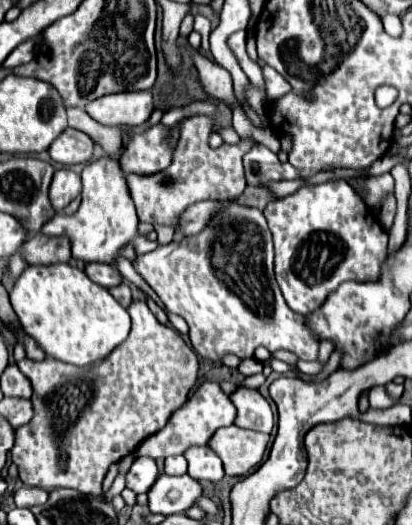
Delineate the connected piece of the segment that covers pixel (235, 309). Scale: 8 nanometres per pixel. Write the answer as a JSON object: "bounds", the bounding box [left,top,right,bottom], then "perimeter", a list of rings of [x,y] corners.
{"bounds":[132,202,322,362],"perimeter":[[[230,202],[216,214],[216,218],[212,218],[212,222],[200,234],[182,238],[178,242],[174,240],[166,246],[158,246],[148,254],[136,256],[132,264],[164,302],[166,312],[178,314],[188,322],[192,348],[202,358],[210,362],[220,362],[228,354],[248,358],[254,356],[254,350],[258,346],[266,346],[270,352],[284,348],[298,354],[300,360],[318,360],[318,350],[322,342],[320,336],[312,334],[312,328],[302,314],[290,310],[276,282],[272,234],[266,226],[262,210]]]}

